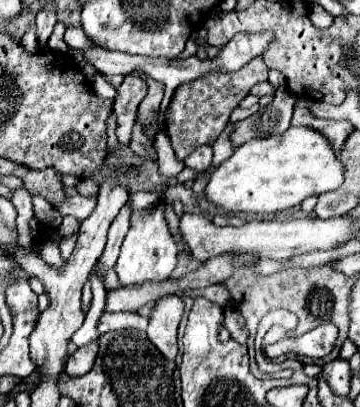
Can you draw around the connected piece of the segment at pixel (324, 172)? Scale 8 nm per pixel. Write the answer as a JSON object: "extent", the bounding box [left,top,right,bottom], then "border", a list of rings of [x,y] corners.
{"extent":[206,128,344,214],"border":[[[288,128],[284,134],[242,144],[210,176],[206,200],[226,212],[276,214],[302,204],[312,194],[336,190],[344,182],[344,166],[324,136],[312,128]]]}

